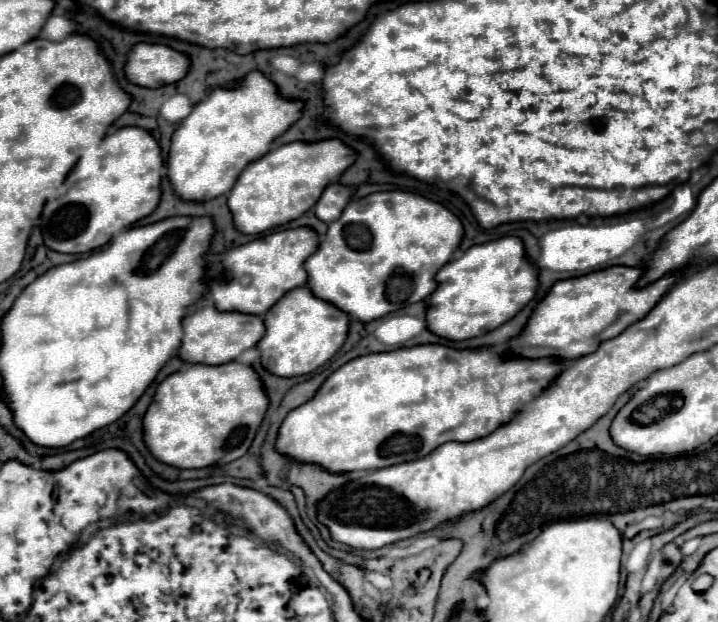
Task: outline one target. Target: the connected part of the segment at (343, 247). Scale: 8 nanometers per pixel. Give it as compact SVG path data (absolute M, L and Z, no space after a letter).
M380 191L346 205L342 217L328 225L326 239L318 251L306 259L308 283L316 297L334 303L352 319L372 321L410 303L432 295L438 287L434 275L452 259L464 239L460 219L444 205L406 191Z

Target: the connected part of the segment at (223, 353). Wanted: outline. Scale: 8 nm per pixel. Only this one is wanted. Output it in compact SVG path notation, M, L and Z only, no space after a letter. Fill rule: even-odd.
M198 305L192 309L194 313L186 315L184 337L180 347L180 357L186 363L204 363L204 365L222 365L234 361L242 351L258 345L258 339L266 333L264 319L260 315L246 315L238 311L218 311L214 305Z

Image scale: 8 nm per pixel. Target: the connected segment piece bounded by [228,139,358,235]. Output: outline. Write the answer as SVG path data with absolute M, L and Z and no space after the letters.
M322 139L314 143L294 141L272 149L242 171L228 195L228 207L234 215L236 227L242 233L256 235L298 219L314 207L322 191L332 181L338 181L338 177L356 161L356 157L356 151L340 139Z

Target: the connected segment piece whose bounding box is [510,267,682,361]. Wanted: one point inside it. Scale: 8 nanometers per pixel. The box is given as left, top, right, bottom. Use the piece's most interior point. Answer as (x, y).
(577, 314)

